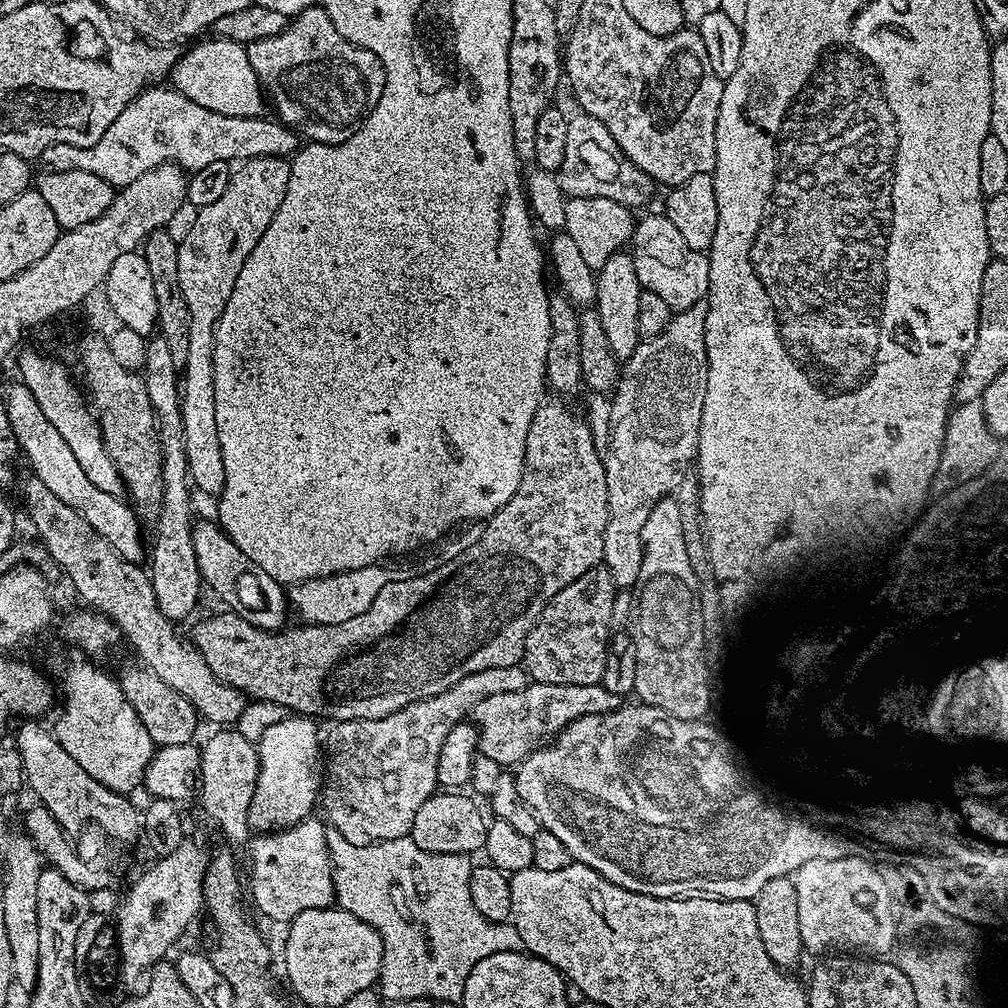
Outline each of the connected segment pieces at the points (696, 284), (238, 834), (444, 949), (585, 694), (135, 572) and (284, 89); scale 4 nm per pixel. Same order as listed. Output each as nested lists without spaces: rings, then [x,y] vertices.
[[[660,214],[660,216],[644,216],[635,221],[632,229],[632,239],[630,241],[630,255],[634,262],[634,270],[638,274],[638,282],[640,283],[641,289],[646,292],[653,292],[658,294],[658,298],[662,298],[662,302],[666,302],[666,306],[672,308],[673,313],[681,312],[686,310],[690,306],[701,303],[708,295],[708,258],[707,255],[698,250],[694,250],[683,240],[682,234],[678,234],[678,230],[674,227],[674,222],[670,222],[670,218],[666,214]]]
[[[234,728],[216,730],[206,742],[201,745],[199,782],[202,782],[202,806],[205,812],[222,830],[231,849],[249,843],[250,829],[248,814],[254,786],[257,782],[257,770],[260,769],[259,751],[257,747]]]
[[[334,831],[328,832],[328,855],[332,857],[332,881],[336,887],[334,897],[335,903],[339,905],[345,912],[354,914],[354,918],[358,918],[362,922],[366,922],[369,926],[382,938],[382,946],[384,947],[384,957],[380,966],[380,979],[378,981],[378,991],[385,1001],[393,1000],[399,1002],[402,1000],[442,1000],[451,1002],[451,1000],[459,1001],[464,995],[464,983],[472,968],[478,962],[482,962],[482,958],[486,958],[490,954],[498,954],[499,952],[515,952],[518,948],[518,937],[516,929],[508,922],[493,922],[482,918],[482,914],[478,914],[478,910],[474,910],[474,902],[470,898],[470,890],[468,889],[468,873],[470,871],[469,857],[462,852],[427,852],[418,846],[414,846],[414,842],[408,836],[402,838],[394,838],[386,842],[378,842],[377,844],[367,844],[366,846],[354,846],[354,842],[346,842],[346,838],[342,838],[342,834]]]
[[[530,682],[522,690],[510,690],[510,694],[490,694],[490,698],[472,705],[470,720],[478,737],[479,755],[494,758],[494,762],[502,766],[516,766],[528,757],[538,742],[555,737],[570,722],[583,716],[612,712],[621,704],[621,697],[604,687],[603,683],[570,686]]]
[[[29,478],[24,484],[24,500],[28,503],[28,516],[32,519],[32,524],[36,527],[39,543],[43,544],[44,551],[49,557],[52,556],[58,563],[64,564],[64,572],[68,575],[68,580],[72,583],[72,588],[85,600],[85,605],[91,609],[103,612],[105,616],[111,617],[120,629],[123,637],[129,640],[136,647],[136,652],[141,656],[143,667],[153,672],[158,678],[162,678],[162,682],[166,682],[166,686],[170,686],[174,690],[178,690],[178,694],[182,694],[196,708],[197,713],[216,724],[216,726],[230,726],[234,724],[244,710],[246,698],[243,693],[237,691],[236,688],[230,687],[229,684],[223,683],[216,678],[210,666],[206,666],[206,660],[202,658],[202,654],[187,639],[184,640],[175,632],[173,621],[168,620],[156,605],[154,598],[154,586],[152,585],[149,573],[140,569],[139,563],[131,560],[123,560],[114,549],[100,537],[94,529],[85,522],[82,516],[73,510],[70,506],[66,506],[66,502],[62,502],[58,498],[54,498],[54,494],[50,494],[50,490],[46,490],[46,486],[42,486],[42,482],[35,478]]]
[[[307,8],[289,19],[288,25],[274,38],[255,40],[247,45],[250,66],[266,81],[267,87],[280,88],[280,92],[288,100],[280,100],[276,104],[279,119],[283,123],[295,125],[301,133],[308,135],[309,141],[318,144],[340,144],[371,112],[373,106],[384,89],[384,67],[370,50],[342,38],[330,22],[330,14],[321,8]]]

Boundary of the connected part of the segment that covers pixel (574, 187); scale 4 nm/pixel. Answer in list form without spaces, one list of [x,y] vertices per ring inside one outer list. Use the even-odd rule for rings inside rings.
[[[587,114],[579,115],[567,117],[565,153],[562,154],[562,164],[556,171],[558,186],[568,198],[573,196],[578,198],[610,198],[619,204],[625,204],[627,208],[639,210],[652,196],[652,188],[654,189],[652,177],[647,176],[641,168],[634,166],[634,162],[630,162],[630,158],[624,156],[624,151],[620,149],[618,142],[614,142],[610,130],[606,130],[606,126],[602,126],[602,122],[598,122],[598,118]]]

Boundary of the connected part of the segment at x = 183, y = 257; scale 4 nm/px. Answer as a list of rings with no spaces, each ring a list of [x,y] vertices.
[[[258,156],[253,160],[243,161],[239,165],[240,168],[231,173],[226,186],[226,194],[222,194],[222,198],[218,198],[218,202],[210,202],[210,206],[199,209],[195,214],[196,221],[192,224],[192,229],[185,234],[184,240],[179,241],[180,249],[178,250],[178,286],[182,286],[182,294],[186,297],[186,310],[190,310],[190,350],[188,351],[188,362],[186,371],[188,377],[183,377],[182,391],[180,394],[180,413],[182,414],[182,426],[184,427],[184,437],[186,438],[186,462],[188,463],[188,479],[197,489],[201,488],[204,492],[219,493],[224,486],[224,467],[222,466],[222,450],[218,442],[218,422],[214,422],[214,358],[212,351],[214,350],[214,342],[216,341],[216,323],[218,318],[222,318],[222,310],[226,310],[226,302],[230,302],[230,294],[234,290],[234,282],[238,282],[238,274],[242,274],[242,266],[246,266],[246,258],[250,258],[250,254],[254,250],[254,246],[258,246],[258,238],[262,238],[262,234],[266,234],[266,226],[270,226],[270,218],[274,218],[274,214],[278,210],[278,206],[282,206],[282,198],[286,194],[286,182],[290,182],[290,163],[282,156]]]

